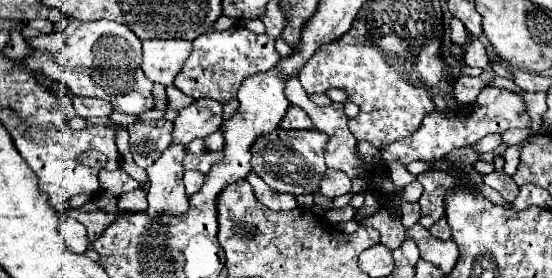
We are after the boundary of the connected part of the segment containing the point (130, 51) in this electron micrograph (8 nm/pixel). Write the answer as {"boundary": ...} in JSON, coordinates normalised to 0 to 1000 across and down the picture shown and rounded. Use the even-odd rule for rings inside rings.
{"boundary":[[[183,72],[183,79],[129,79],[118,108],[121,129],[121,165],[107,194],[85,194],[85,187],[67,187],[60,180],[53,209],[38,216],[42,237],[56,259],[74,259],[85,281],[118,295],[134,345],[183,353],[205,367],[205,388],[212,403],[226,410],[259,410],[277,388],[277,345],[274,317],[277,302],[255,252],[255,144],[245,137],[245,122],[212,79]]]}

